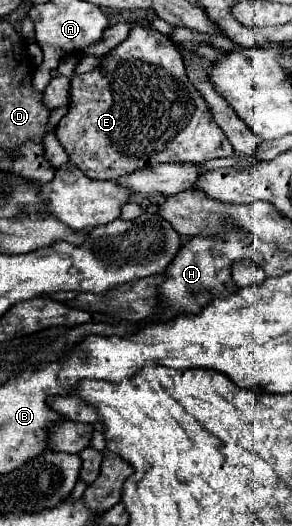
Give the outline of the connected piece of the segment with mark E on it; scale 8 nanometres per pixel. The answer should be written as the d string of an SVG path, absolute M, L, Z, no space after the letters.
M137 23L131 27L129 37L107 53L93 71L71 79L69 111L59 121L57 139L69 155L69 163L77 165L89 179L119 179L159 163L203 163L235 153L215 123L209 105L191 85L173 41L153 27Z

